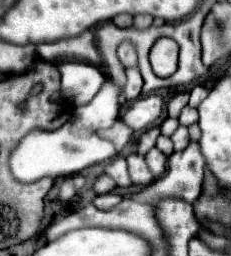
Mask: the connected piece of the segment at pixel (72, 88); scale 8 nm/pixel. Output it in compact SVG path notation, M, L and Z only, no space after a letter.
M65 61L57 65L61 73L61 95L73 105L83 105L99 91L103 83L103 73L87 63Z

